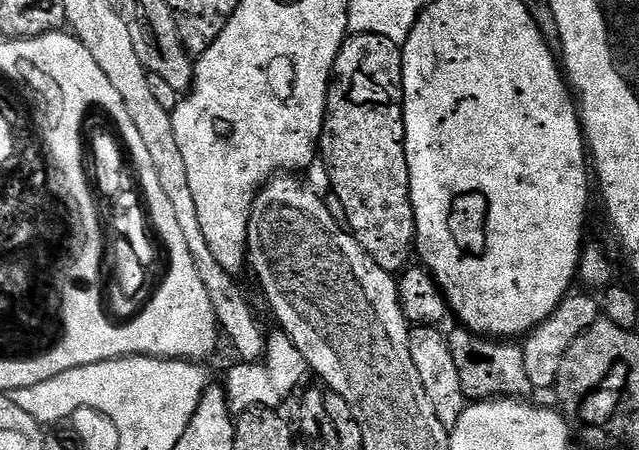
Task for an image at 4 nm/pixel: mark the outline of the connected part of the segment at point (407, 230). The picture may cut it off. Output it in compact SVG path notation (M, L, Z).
M351 34L336 57L330 92L326 95L326 120L322 126L320 157L328 165L330 190L346 214L344 223L357 243L380 269L398 273L411 262L416 244L416 217L410 196L406 134L402 116L402 48L379 35Z

